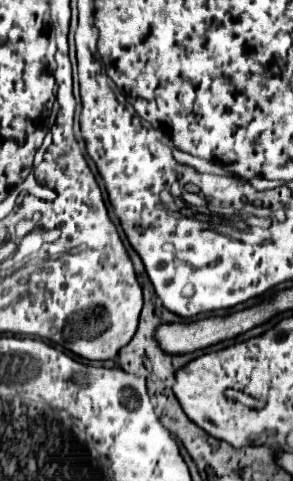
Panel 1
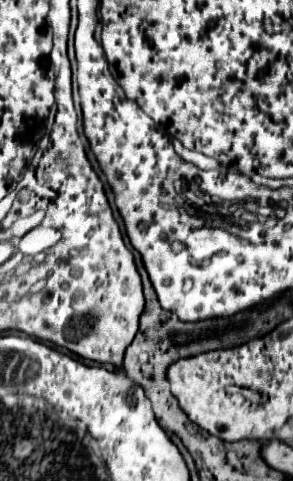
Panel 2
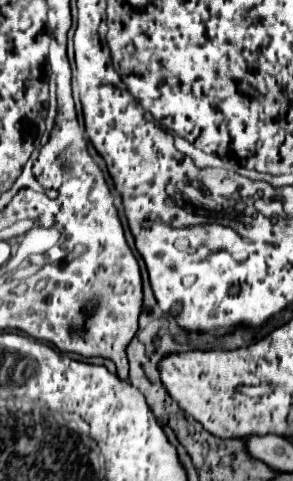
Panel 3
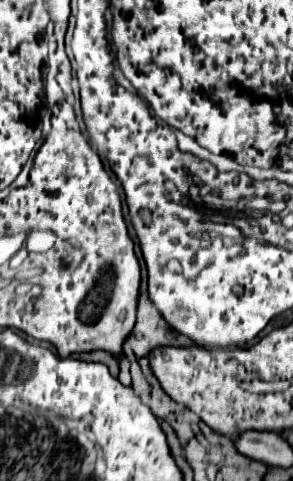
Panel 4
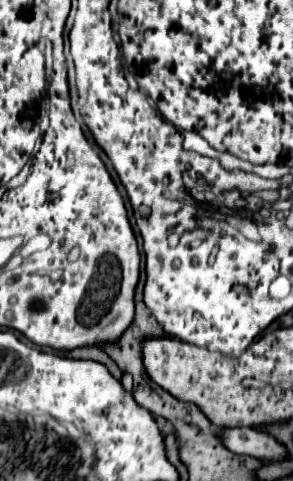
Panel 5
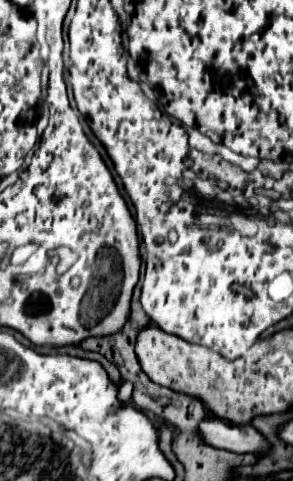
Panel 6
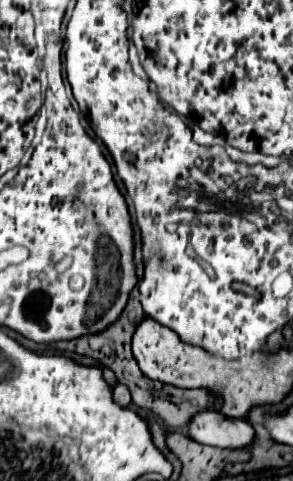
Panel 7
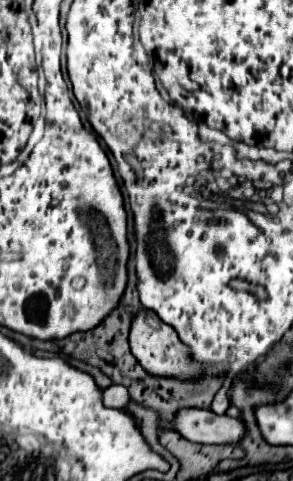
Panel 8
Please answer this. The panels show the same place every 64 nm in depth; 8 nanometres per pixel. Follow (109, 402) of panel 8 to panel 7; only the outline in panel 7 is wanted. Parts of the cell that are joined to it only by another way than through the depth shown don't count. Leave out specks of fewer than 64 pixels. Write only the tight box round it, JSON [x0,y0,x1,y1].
[112,386,132,408]

